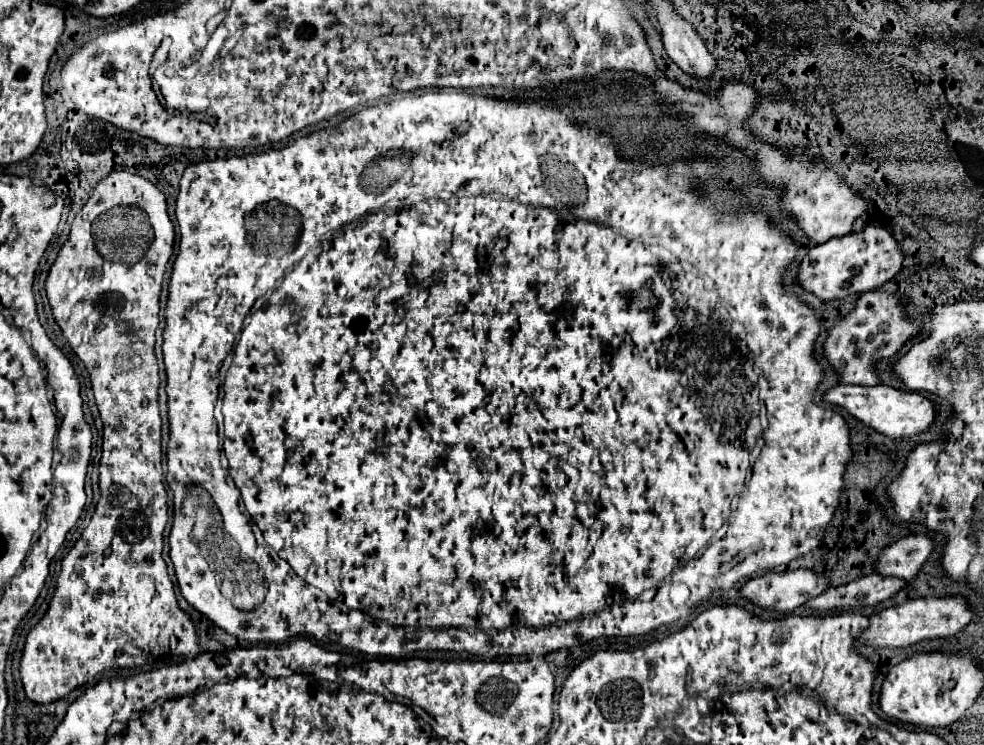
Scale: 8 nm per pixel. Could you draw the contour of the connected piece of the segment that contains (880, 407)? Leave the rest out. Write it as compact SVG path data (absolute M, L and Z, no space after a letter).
M839 384L833 390L829 390L823 398L825 402L847 408L855 418L859 418L867 426L891 438L911 438L915 434L921 434L933 424L937 416L935 404L929 398L921 396L919 392L907 392L907 390L899 390L899 388L883 386L883 384L877 384L877 386Z

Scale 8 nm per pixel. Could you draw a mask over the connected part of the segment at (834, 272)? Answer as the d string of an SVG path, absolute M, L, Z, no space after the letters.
M865 226L861 232L851 232L841 238L831 238L821 246L811 246L809 254L799 266L799 284L813 292L821 300L845 298L851 294L863 294L877 290L891 280L903 264L903 252L897 246L895 236L881 226Z

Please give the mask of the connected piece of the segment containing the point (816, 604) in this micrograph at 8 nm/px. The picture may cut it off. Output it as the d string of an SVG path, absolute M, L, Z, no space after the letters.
M869 574L849 584L829 588L825 594L811 598L807 606L811 610L839 610L839 608L863 608L883 602L895 596L907 582L901 578L885 578L881 574Z

